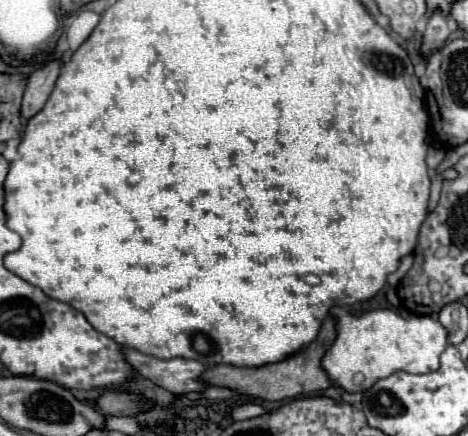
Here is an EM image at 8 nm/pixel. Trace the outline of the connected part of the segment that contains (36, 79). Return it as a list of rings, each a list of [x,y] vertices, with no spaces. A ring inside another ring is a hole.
[[[62,59],[48,61],[44,67],[36,69],[28,77],[28,85],[24,89],[24,99],[22,99],[22,109],[20,109],[20,113],[26,119],[30,119],[32,115],[36,115],[44,107],[46,99],[50,97],[50,93],[54,89],[56,79],[58,79],[60,65],[62,65]]]

